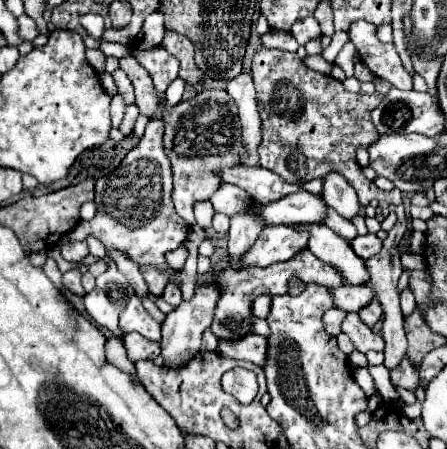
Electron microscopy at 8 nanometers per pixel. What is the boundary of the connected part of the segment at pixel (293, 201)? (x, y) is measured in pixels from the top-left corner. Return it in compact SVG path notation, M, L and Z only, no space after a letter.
M300 191L288 195L280 201L260 205L262 217L266 225L282 225L282 223L324 223L328 205L322 195L312 195L308 191Z

